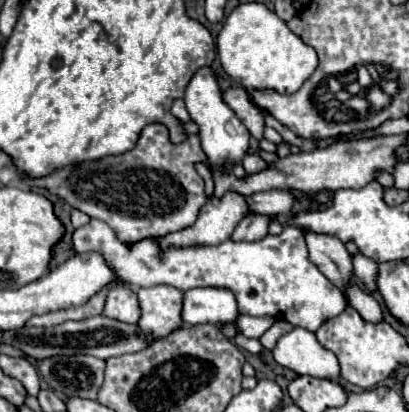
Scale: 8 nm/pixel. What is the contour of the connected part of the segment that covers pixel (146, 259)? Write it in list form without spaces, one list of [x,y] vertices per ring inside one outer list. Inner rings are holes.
[[[91,220],[87,226],[81,226],[73,234],[73,248],[77,252],[85,250],[101,250],[109,262],[113,262],[113,270],[129,282],[133,288],[141,286],[157,286],[157,284],[169,284],[179,290],[191,290],[197,286],[219,286],[219,288],[229,288],[235,292],[239,312],[249,314],[249,316],[279,316],[293,326],[301,326],[307,330],[317,330],[325,320],[341,314],[345,310],[347,300],[337,286],[333,286],[321,272],[319,268],[309,260],[307,244],[305,244],[305,234],[303,230],[295,226],[285,226],[279,236],[265,236],[263,240],[257,242],[233,242],[227,240],[217,246],[197,246],[197,250],[169,250],[169,254],[157,254],[157,246],[149,242],[149,238],[135,242],[133,246],[125,246],[123,242],[117,240],[115,232],[101,220]]]

